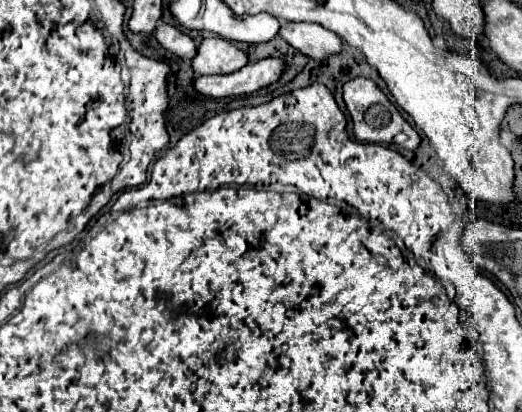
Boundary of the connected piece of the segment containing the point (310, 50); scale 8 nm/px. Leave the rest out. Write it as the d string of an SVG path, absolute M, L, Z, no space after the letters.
M286 23L280 29L280 37L314 61L326 61L342 53L342 39L316 23Z

